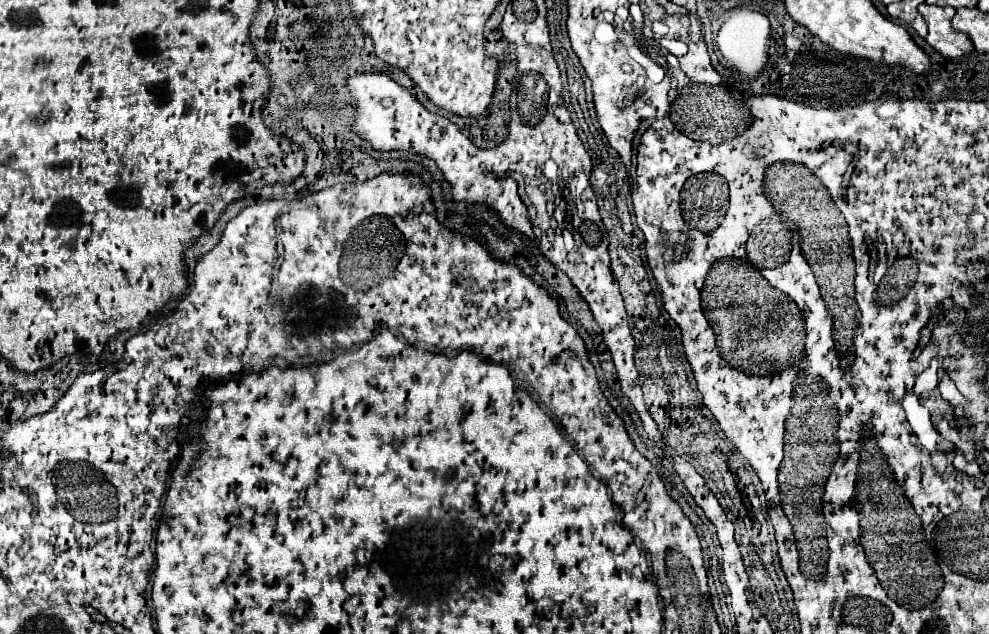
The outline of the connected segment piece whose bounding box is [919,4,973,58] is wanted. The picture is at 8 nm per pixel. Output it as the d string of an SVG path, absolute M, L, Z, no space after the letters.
M921 4L919 14L925 18L925 22L929 26L929 34L925 38L927 44L931 48L935 48L941 56L961 58L961 56L965 56L973 50L967 36L961 34L961 32L955 32L951 28L951 18L955 16L955 8Z

